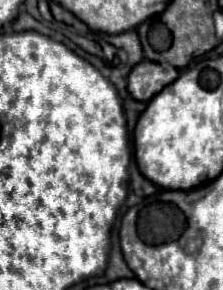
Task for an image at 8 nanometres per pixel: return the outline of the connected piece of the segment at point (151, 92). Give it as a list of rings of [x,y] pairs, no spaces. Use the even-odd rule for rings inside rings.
[[[141,60],[129,74],[129,94],[135,100],[147,102],[159,94],[167,84],[171,84],[179,72],[175,68],[163,68],[159,62]]]

